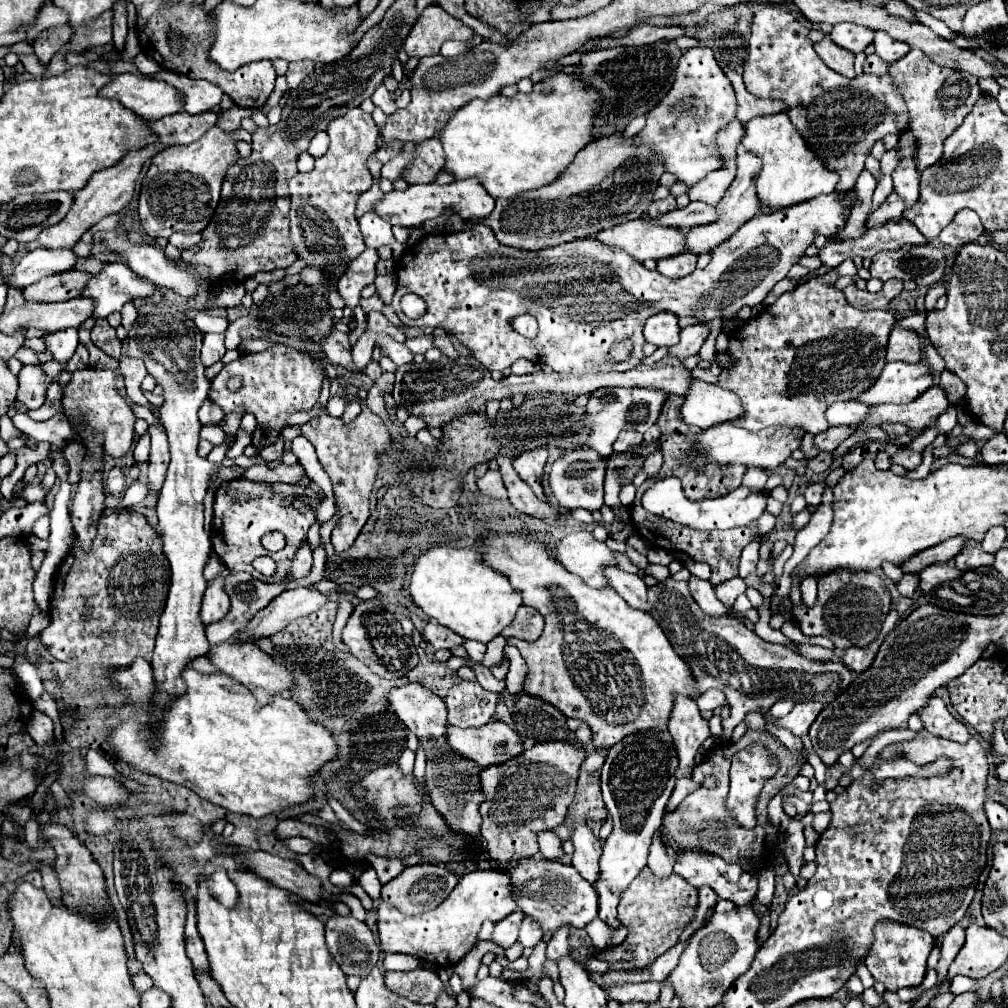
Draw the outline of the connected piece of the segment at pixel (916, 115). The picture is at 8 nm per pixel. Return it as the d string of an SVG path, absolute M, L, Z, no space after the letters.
M912 48L902 60L890 64L888 70L902 92L908 112L910 112L910 130L918 136L918 168L920 172L932 164L936 164L942 156L944 140L962 124L964 116L968 116L974 102L980 98L978 78L966 72L958 72L954 68L942 68L934 64L922 50Z

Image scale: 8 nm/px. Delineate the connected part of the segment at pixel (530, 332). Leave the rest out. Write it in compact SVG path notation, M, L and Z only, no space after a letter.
M532 314L518 316L512 326L526 338L536 338L536 334L538 334L538 322L536 322L536 318Z

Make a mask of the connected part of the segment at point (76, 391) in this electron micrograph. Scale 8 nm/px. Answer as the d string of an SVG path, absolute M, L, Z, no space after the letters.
M86 368L72 374L72 380L66 386L66 396L62 398L64 414L72 420L74 416L84 414L90 420L92 428L98 428L104 432L104 452L112 458L124 456L134 438L134 422L136 416L126 404L126 398L118 394L116 390L116 374L112 370L98 370L98 368Z

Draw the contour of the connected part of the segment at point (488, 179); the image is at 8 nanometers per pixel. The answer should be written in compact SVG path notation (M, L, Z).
M578 68L570 74L558 70L534 84L530 94L518 92L512 98L498 94L490 100L468 102L436 136L440 138L448 158L446 172L452 172L458 180L478 178L494 198L512 198L522 192L542 188L566 172L576 154L590 142L590 132L594 132L594 112L598 112L598 92L590 92L590 88L582 88L582 84L578 84Z

